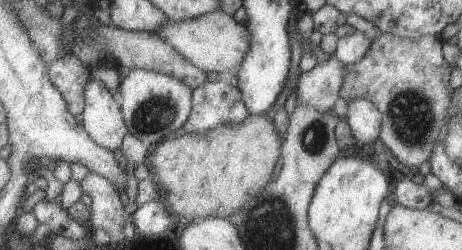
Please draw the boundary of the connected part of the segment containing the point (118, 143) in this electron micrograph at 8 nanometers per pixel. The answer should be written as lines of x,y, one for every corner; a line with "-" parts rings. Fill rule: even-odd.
91,79
87,86
87,108
84,124
97,144
109,150
122,150
129,125
120,97
113,94
103,82

